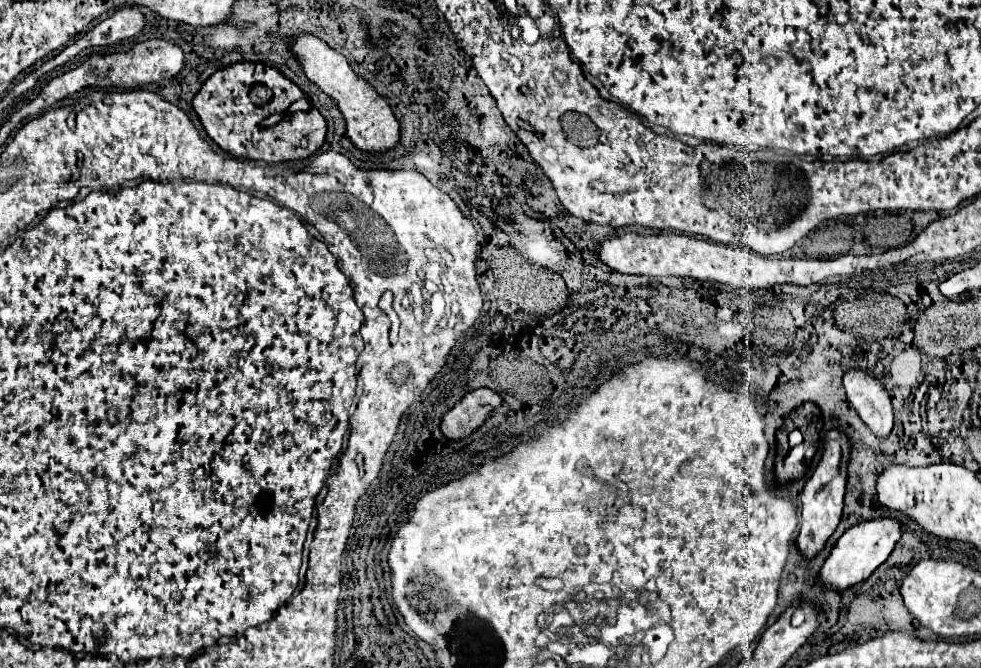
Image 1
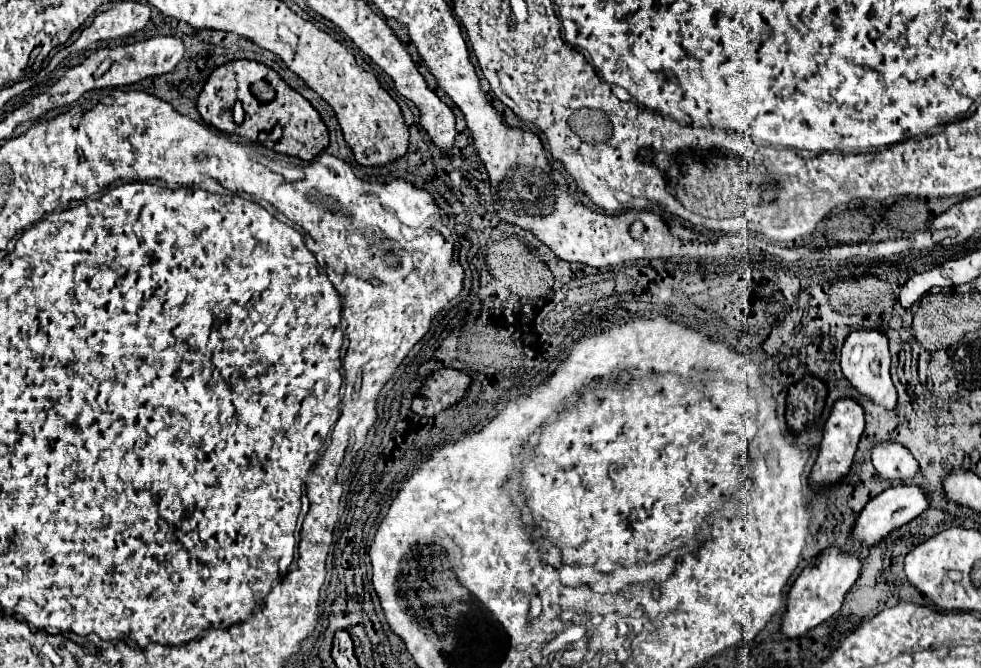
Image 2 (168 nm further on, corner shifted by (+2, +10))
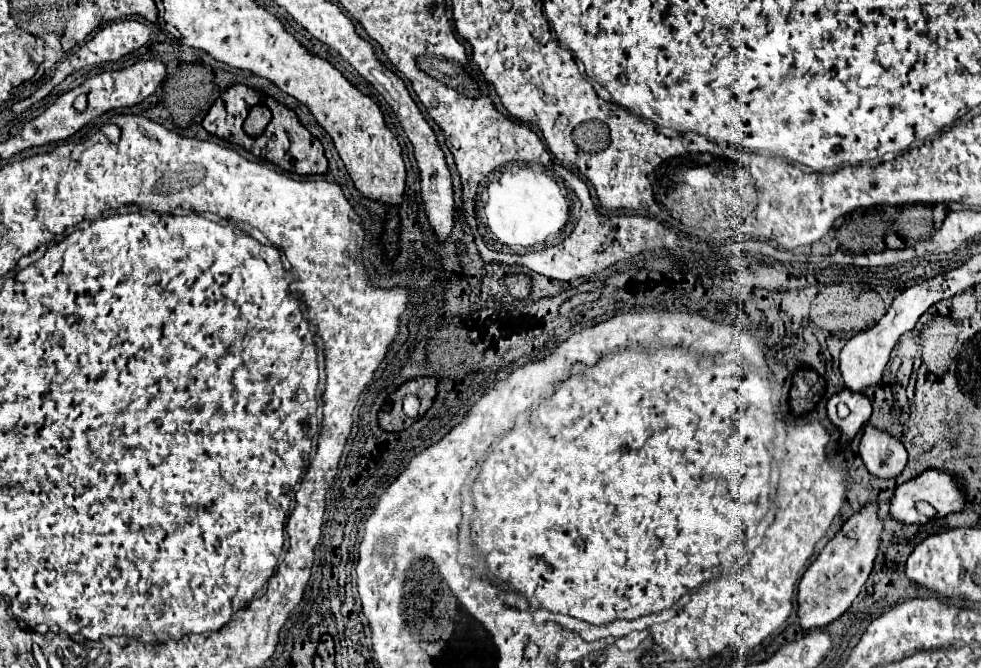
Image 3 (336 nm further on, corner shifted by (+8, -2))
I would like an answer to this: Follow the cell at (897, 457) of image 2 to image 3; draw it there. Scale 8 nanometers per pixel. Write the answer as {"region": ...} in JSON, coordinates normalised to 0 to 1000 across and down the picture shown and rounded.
{"region":[[[881,635],[881,653],[877,659],[877,683],[887,710],[895,716],[913,716],[924,698],[924,671],[907,647]]]}

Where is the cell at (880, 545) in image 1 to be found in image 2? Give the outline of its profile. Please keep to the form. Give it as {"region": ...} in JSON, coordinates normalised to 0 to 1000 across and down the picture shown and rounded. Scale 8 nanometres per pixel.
{"region":[[[909,728],[909,731],[901,734],[899,740],[895,740],[893,746],[889,746],[881,757],[877,772],[873,775],[873,784],[866,796],[866,805],[875,808],[883,820],[889,820],[893,814],[897,814],[907,796],[926,784],[934,772],[938,772],[944,760],[946,760],[946,749],[944,749],[944,740],[940,731],[936,731],[936,728]]]}

